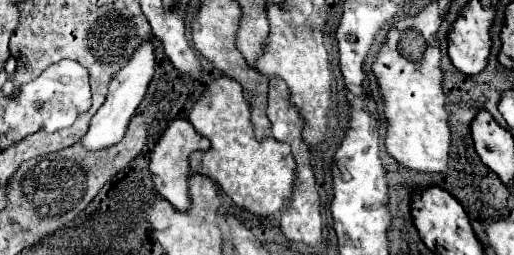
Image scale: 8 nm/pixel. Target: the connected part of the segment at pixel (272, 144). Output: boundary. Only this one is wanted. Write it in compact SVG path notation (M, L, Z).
M228 77L216 79L196 101L188 121L212 143L210 151L194 153L190 157L190 167L194 173L214 179L240 209L258 217L272 217L290 207L296 179L296 161L292 159L290 147L284 143L278 143L270 137L256 141L254 125L250 121L250 107L242 95L240 83Z

